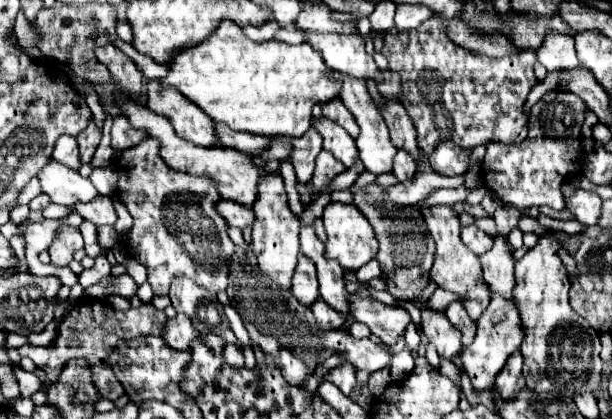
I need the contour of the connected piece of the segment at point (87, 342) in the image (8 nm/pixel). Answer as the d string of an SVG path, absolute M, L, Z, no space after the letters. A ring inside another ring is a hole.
M79 301L77 305L73 305L73 311L69 311L63 317L63 321L59 323L57 337L53 341L53 349L51 347L43 349L43 347L25 345L25 347L19 349L19 353L23 357L29 357L47 375L49 383L53 383L55 379L59 379L59 373L63 371L63 367L71 359L81 359L83 357L89 363L91 381L97 387L99 397L115 401L125 391L119 385L119 381L115 381L115 375L111 373L111 367L107 365L107 353L111 353L111 349L115 349L117 339L139 337L139 335L159 335L159 327L163 327L163 321L167 321L165 313L159 311L159 309L155 309L151 303L143 303L141 307L131 307L129 311L115 311L105 301L89 301L89 303L83 303L83 305ZM91 313L95 313L95 315L91 315Z

